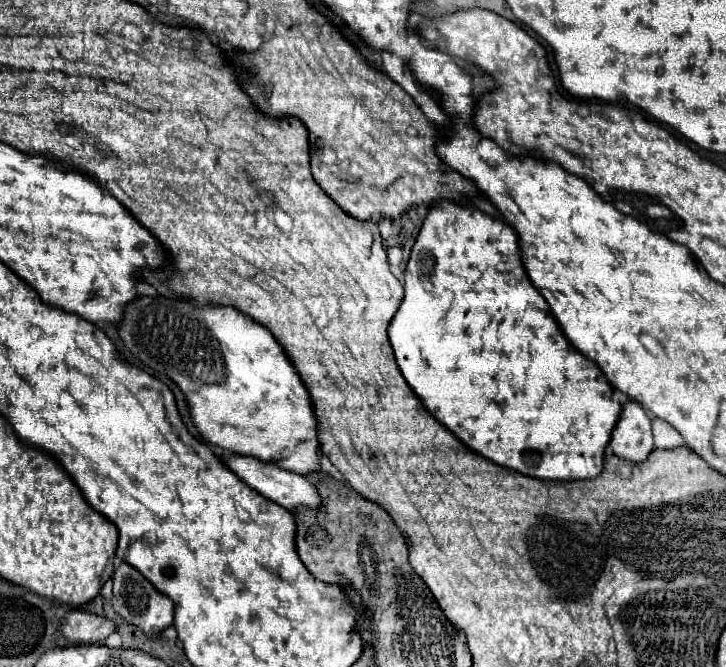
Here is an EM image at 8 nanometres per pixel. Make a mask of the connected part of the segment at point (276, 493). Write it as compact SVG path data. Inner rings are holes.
M140 296L126 306L124 320L118 324L118 334L124 346L136 356L138 364L146 372L156 376L164 374L180 386L188 400L190 416L202 438L214 446L234 452L234 456L230 456L226 464L234 474L238 474L238 478L242 478L250 488L254 488L268 500L276 502L282 508L288 508L290 512L298 510L300 506L322 506L318 488L304 478L312 472L318 472L322 460L318 442L318 420L314 416L312 398L308 396L308 390L298 376L298 370L286 356L284 348L266 326L250 320L248 316L242 316L242 312L234 312L234 308L198 308L192 302L184 300Z

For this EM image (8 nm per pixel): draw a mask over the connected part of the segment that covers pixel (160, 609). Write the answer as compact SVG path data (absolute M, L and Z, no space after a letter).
M122 562L120 568L116 568L114 572L114 598L112 598L112 606L114 610L134 628L142 630L146 634L146 638L158 638L174 620L174 604L170 598L162 596L160 592L156 592L156 588L130 564Z

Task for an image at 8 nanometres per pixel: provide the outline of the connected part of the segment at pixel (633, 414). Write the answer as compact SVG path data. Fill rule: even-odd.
M628 402L622 406L620 420L612 432L610 448L616 456L630 462L644 462L654 450L652 422L638 402Z

